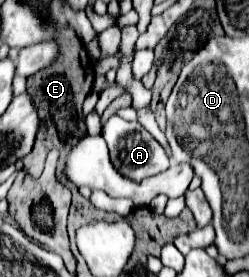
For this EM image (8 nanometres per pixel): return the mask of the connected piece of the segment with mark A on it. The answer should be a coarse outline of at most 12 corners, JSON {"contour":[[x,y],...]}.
{"contour":[[110,117],[102,127],[110,161],[132,179],[170,161],[138,123]]}

